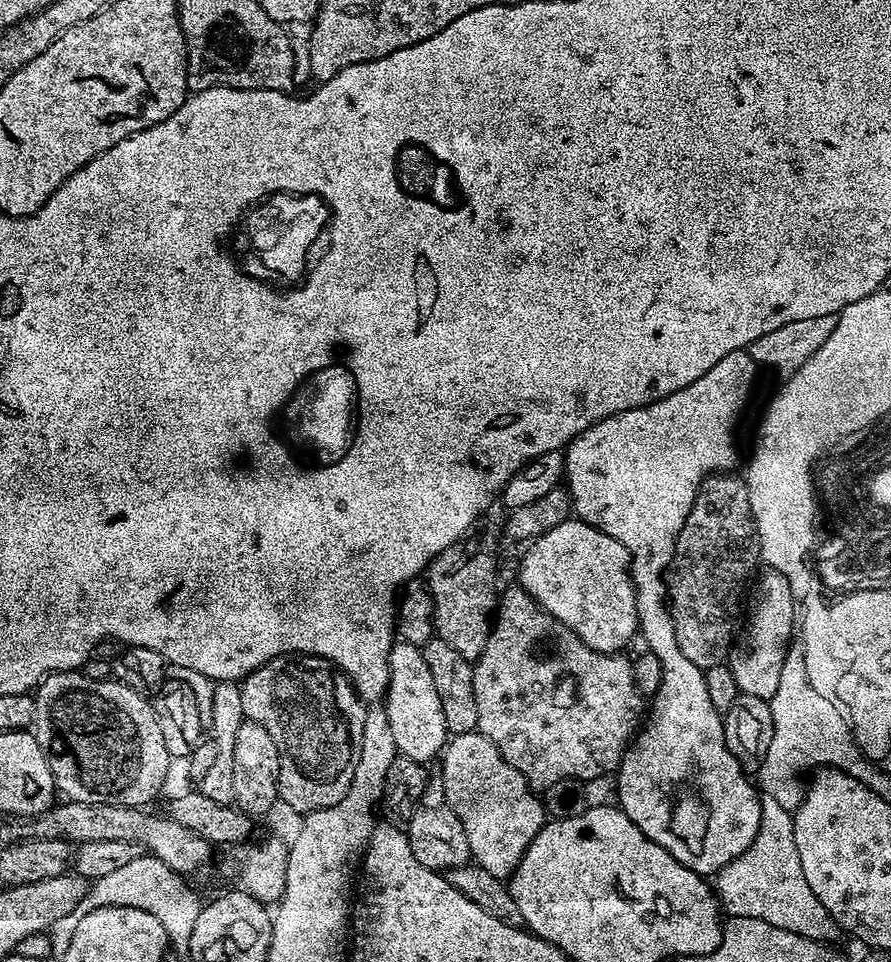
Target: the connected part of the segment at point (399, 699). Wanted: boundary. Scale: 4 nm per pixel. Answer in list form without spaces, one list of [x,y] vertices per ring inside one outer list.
[[[403,642],[393,643],[388,665],[388,693],[384,696],[382,707],[388,715],[390,731],[394,733],[394,746],[399,755],[427,765],[428,760],[435,761],[443,753],[444,745],[450,739],[446,718],[442,714],[442,702],[438,699],[438,689],[430,675],[430,666],[426,666],[421,645]]]

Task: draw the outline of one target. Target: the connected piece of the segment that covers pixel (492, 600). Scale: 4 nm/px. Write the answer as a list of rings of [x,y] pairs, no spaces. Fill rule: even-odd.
[[[483,524],[479,525],[481,536],[469,535],[454,546],[442,550],[442,554],[435,556],[426,569],[426,583],[434,602],[432,621],[436,627],[435,635],[442,642],[447,642],[453,650],[458,650],[458,654],[462,654],[462,658],[473,662],[482,654],[482,650],[486,650],[486,638],[490,638],[492,621],[498,603],[496,556],[492,553],[496,548],[496,536],[492,533],[490,525]]]

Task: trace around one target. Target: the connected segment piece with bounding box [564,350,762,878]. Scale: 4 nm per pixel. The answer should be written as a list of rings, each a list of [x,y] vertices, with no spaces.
[[[746,350],[726,354],[722,362],[706,370],[702,378],[690,382],[690,386],[652,404],[598,421],[575,436],[564,452],[564,480],[572,496],[572,511],[579,519],[626,546],[636,590],[638,636],[644,639],[643,647],[662,662],[662,682],[651,697],[642,727],[628,751],[620,757],[620,766],[614,773],[618,807],[638,830],[658,842],[662,850],[705,878],[738,858],[754,842],[759,830],[762,796],[757,785],[748,781],[749,773],[726,746],[722,714],[714,710],[714,702],[710,702],[710,694],[706,694],[705,669],[694,666],[678,647],[674,622],[668,613],[666,573],[678,534],[694,506],[702,482],[710,475],[735,469],[732,468],[736,464],[732,431],[756,384],[756,371],[756,360]]]

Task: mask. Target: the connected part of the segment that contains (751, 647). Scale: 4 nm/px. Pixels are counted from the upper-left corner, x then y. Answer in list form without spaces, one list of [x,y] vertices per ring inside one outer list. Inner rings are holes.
[[[773,570],[761,571],[754,584],[754,592],[755,588],[756,597],[752,600],[748,625],[745,628],[743,625],[742,631],[728,649],[726,663],[730,674],[734,674],[734,682],[738,682],[740,693],[754,694],[754,698],[771,701],[774,690],[778,690],[782,662],[786,662],[788,647],[794,641],[794,629],[798,624],[798,600],[790,590],[787,579]]]

